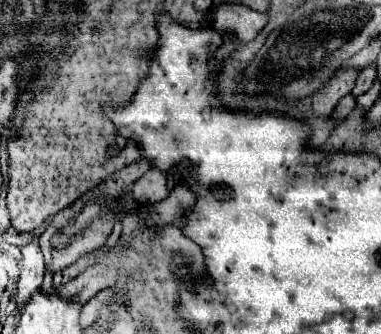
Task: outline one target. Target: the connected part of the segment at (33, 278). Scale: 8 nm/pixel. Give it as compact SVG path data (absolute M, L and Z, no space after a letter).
M32 238L22 248L22 264L20 264L20 280L18 280L18 306L24 306L30 296L40 288L44 278L44 258L40 252L38 238Z

